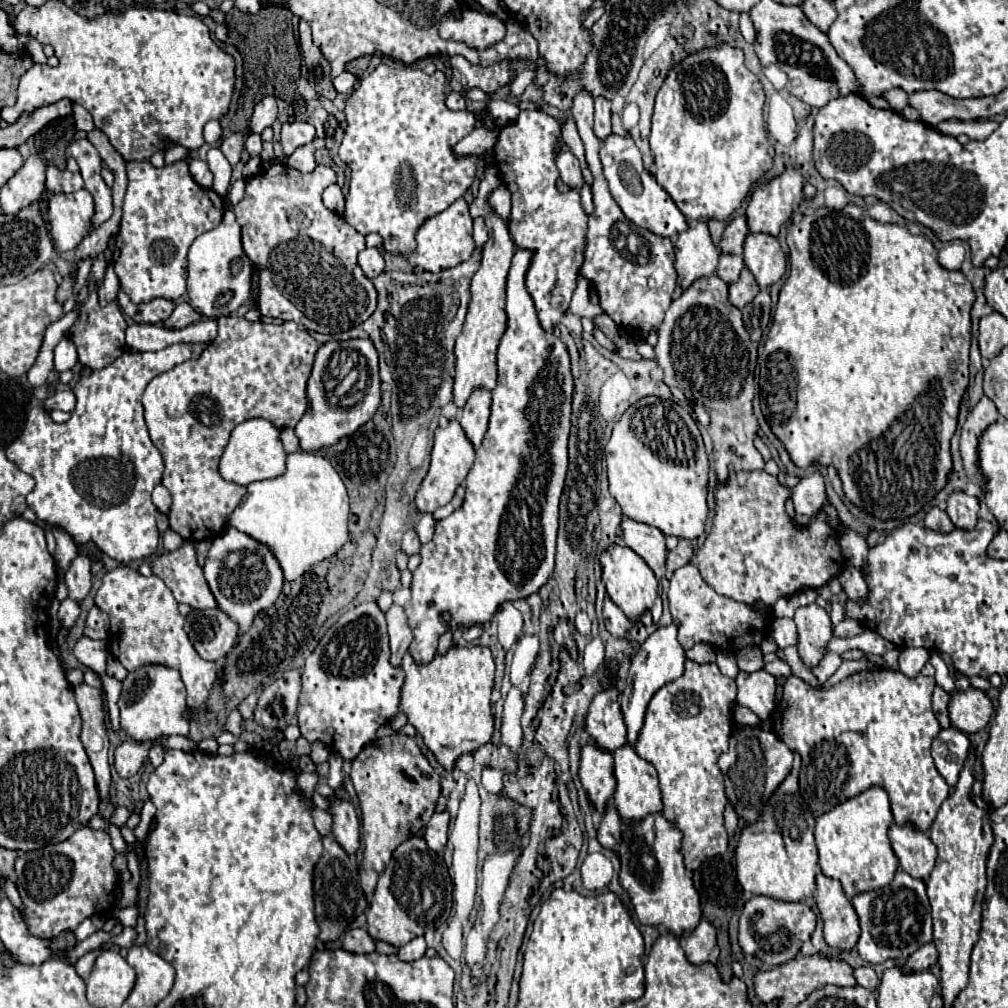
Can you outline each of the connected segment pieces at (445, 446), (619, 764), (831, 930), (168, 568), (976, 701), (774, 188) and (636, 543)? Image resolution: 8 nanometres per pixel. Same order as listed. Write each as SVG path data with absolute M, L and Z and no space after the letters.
M449 420L445 426L439 426L435 430L435 444L433 444L433 452L431 452L429 472L427 472L427 476L425 476L414 499L419 512L433 512L435 508L445 506L453 498L459 484L469 474L469 470L473 468L475 458L477 458L477 448L469 442L465 430L461 428L461 424L457 420Z
M625 744L613 752L615 758L615 780L617 788L613 794L615 808L619 810L619 816L623 820L639 820L651 812L661 812L661 790L657 782L657 770L651 762L641 758L631 744Z
M817 874L815 902L823 918L825 942L831 948L839 948L845 952L853 950L861 934L859 920L857 920L853 904L843 894L839 882L823 874Z
M191 542L175 552L165 552L151 562L151 570L173 592L177 602L185 602L191 608L215 608L217 602L203 578L203 570L197 564L195 548Z
M969 686L967 690L953 690L951 700L949 700L949 718L951 724L965 734L973 734L981 728L987 726L991 714L993 714L993 704L985 696L985 692Z
M787 166L783 174L755 188L747 206L749 232L779 234L781 224L791 216L803 198L803 176L797 168Z
M623 518L621 530L623 530L625 544L633 552L637 552L647 562L647 566L653 570L657 580L661 580L665 572L665 558L667 558L665 534L655 526L649 526L649 524L631 520L631 518Z

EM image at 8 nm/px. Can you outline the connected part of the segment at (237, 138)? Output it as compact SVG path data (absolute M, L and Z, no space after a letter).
M233 133L225 140L221 140L221 150L223 150L225 158L229 160L229 164L235 166L239 162L239 154L241 154L241 134Z

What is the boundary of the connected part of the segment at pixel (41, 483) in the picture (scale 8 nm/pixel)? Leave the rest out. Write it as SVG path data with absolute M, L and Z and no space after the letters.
M193 342L173 344L157 352L125 350L121 358L117 358L105 370L93 370L91 374L81 376L77 380L77 384L73 386L77 404L71 414L71 420L65 424L55 424L51 418L47 418L47 414L43 414L39 406L29 410L27 424L21 436L5 452L11 462L15 462L23 472L35 478L35 488L31 490L31 494L27 494L27 506L37 514L39 520L63 528L75 544L95 542L101 552L121 564L147 558L157 550L157 508L151 502L151 492L161 482L163 458L149 438L141 396L145 392L145 386L155 376L175 368L185 360L199 358L205 348L207 344Z

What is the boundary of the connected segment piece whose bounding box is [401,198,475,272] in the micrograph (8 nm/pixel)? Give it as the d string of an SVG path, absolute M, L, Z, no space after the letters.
M459 198L447 210L427 218L421 224L421 228L417 230L415 240L417 240L417 248L401 254L401 258L405 258L411 266L421 266L427 272L441 272L441 270L447 270L447 268L453 268L453 266L465 262L471 256L471 252L475 250L473 220L469 216L467 202L463 198Z

